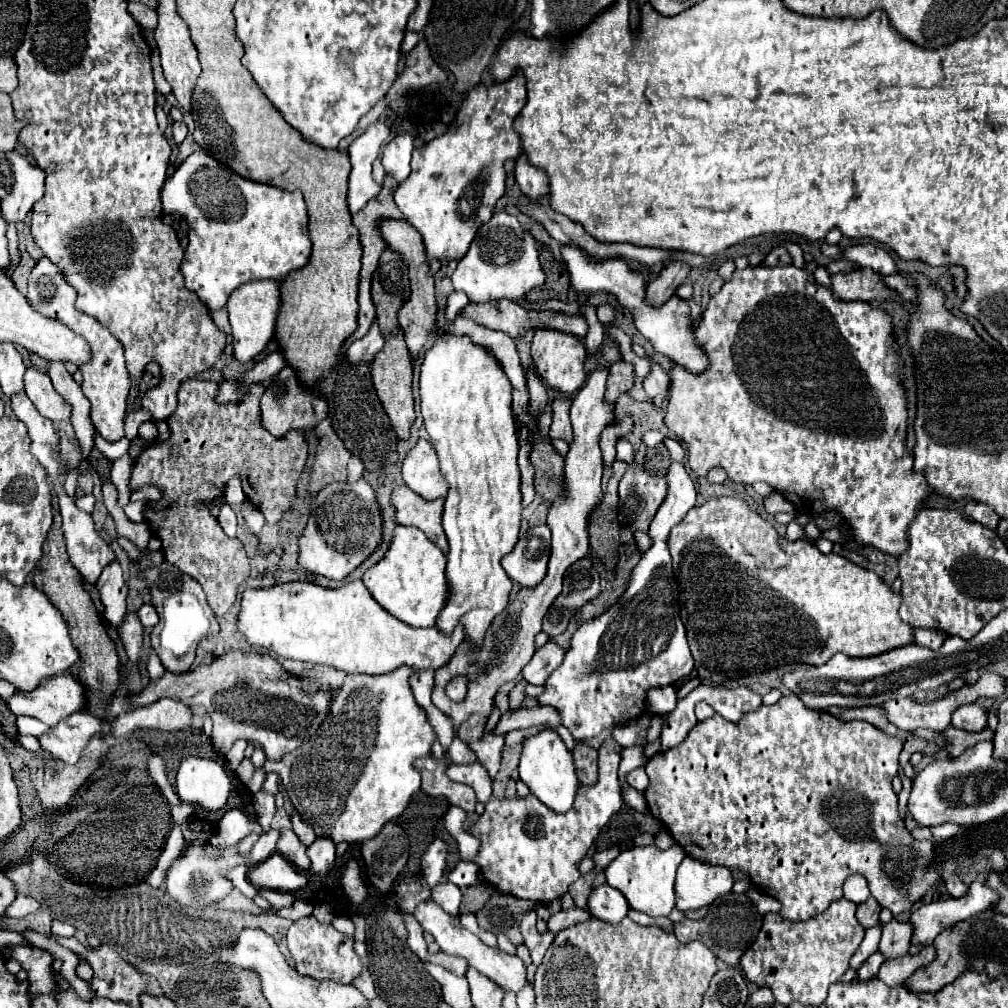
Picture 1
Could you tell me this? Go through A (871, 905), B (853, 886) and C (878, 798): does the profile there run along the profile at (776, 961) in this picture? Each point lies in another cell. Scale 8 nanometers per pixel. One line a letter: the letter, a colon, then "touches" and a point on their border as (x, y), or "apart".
A: touches (857, 919)
B: touches (850, 900)
C: touches (809, 917)

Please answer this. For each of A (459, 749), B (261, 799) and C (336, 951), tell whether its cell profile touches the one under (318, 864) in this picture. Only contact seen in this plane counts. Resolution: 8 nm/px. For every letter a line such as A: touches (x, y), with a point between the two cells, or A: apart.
A: apart
B: apart
C: apart

